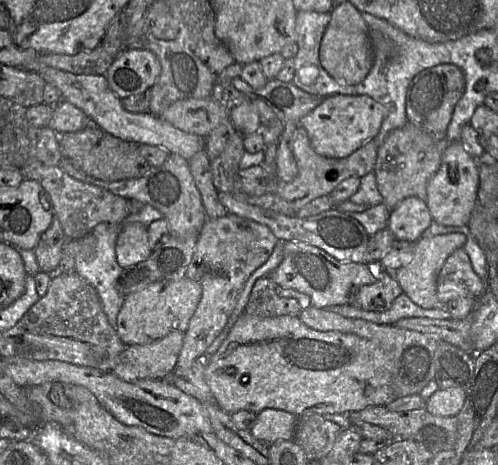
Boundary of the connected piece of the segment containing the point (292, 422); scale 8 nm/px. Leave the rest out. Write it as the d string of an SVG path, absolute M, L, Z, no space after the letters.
M264 409L256 415L254 426L249 431L258 441L270 444L291 441L294 437L297 417L277 409Z

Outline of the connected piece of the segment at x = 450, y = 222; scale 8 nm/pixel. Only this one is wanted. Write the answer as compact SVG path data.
M459 140L450 142L442 154L439 170L427 185L426 203L433 221L448 227L468 225L477 204L478 187L479 162Z

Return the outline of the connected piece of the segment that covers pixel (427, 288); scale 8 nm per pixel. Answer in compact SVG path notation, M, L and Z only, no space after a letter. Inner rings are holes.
M462 233L439 235L431 238L420 238L415 243L414 255L409 264L394 272L394 277L402 291L418 306L432 309L440 305L437 299L437 278L450 254L463 248L466 237Z

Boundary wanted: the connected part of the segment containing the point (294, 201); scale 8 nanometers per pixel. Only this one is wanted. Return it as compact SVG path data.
M297 127L292 145L298 174L291 182L278 181L275 193L289 202L296 212L312 200L329 195L341 182L350 177L362 178L374 171L378 146L373 139L365 142L360 148L345 158L328 158L319 155L312 148L308 134L303 127Z

